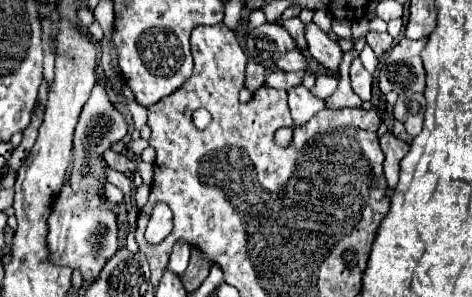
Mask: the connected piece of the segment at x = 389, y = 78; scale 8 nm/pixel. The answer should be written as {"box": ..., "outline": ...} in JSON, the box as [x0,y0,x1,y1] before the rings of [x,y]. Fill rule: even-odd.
{"box":[379,38,427,94],"outline":[[[401,38],[397,44],[381,58],[379,66],[379,88],[383,94],[387,92],[423,92],[425,90],[425,68],[421,60],[421,50],[425,48],[427,38],[409,40]]]}

